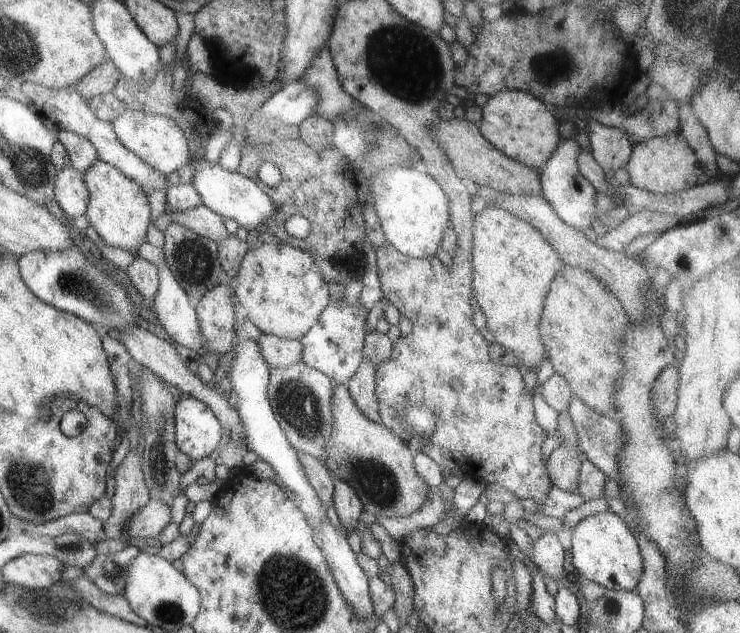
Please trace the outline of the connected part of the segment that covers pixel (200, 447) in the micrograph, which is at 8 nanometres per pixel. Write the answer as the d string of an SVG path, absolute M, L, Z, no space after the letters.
M183 396L174 410L175 441L179 452L194 462L210 457L222 438L222 424L204 403L191 396Z

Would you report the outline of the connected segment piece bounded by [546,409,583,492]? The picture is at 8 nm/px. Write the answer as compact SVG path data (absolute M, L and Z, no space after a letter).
M568 409L559 414L557 424L556 435L562 438L562 442L560 442L560 447L550 454L546 468L554 487L574 492L577 491L583 462L580 462L578 458L580 440L576 436L576 428L568 414Z

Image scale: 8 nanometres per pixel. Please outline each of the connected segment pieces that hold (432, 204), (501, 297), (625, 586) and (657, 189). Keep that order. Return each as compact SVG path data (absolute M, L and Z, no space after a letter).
M407 167L384 170L376 176L371 187L374 209L381 224L386 242L402 254L414 258L436 255L442 236L451 229L450 200L432 176Z
M498 207L474 216L472 244L473 303L486 316L494 343L515 354L520 370L538 370L548 358L540 332L544 302L565 262L540 230Z
M612 510L581 520L572 528L572 564L583 579L602 584L610 590L634 590L644 572L644 561L637 538L627 523Z
M679 128L673 132L662 132L646 141L633 146L631 158L625 168L629 174L629 182L635 188L653 193L666 195L673 192L688 190L697 185L703 185L711 180L701 168L699 159L682 137Z

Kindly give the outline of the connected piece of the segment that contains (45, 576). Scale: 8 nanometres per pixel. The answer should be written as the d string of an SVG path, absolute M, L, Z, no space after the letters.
M25 554L9 560L2 566L1 572L5 582L44 593L60 581L64 569L64 564L54 556Z

